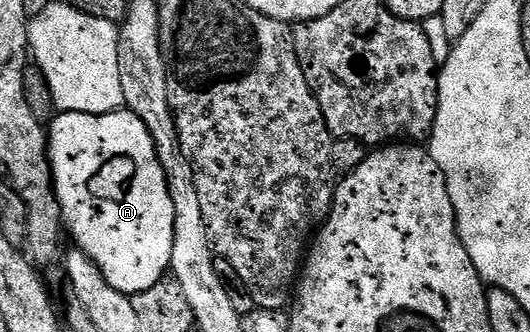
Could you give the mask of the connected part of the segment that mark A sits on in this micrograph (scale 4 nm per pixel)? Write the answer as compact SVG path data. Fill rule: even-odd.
M119 111L116 113L64 113L59 112L48 125L48 148L50 150L50 169L54 172L54 193L62 208L62 224L65 232L74 236L73 244L86 253L100 267L104 279L116 291L127 295L148 291L156 287L159 281L167 276L172 259L172 243L174 242L174 208L168 195L168 183L164 169L160 167L160 159L156 155L156 147L152 135L148 135L148 127L132 112Z

